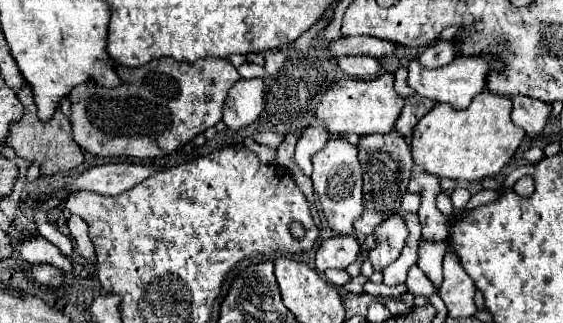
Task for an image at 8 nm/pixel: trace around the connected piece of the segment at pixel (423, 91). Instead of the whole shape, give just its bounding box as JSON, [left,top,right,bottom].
[408,55,506,109]

